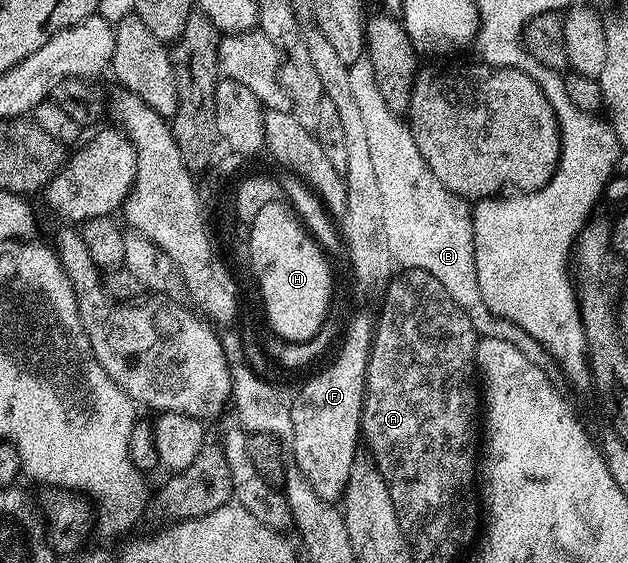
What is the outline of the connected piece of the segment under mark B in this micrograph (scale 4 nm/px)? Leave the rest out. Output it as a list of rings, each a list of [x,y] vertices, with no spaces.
[[[362,58],[349,65],[349,77],[351,78],[351,90],[359,105],[362,117],[365,119],[367,129],[367,139],[371,150],[371,159],[375,166],[375,174],[379,181],[379,191],[383,197],[383,227],[387,234],[387,246],[391,246],[391,254],[394,261],[402,269],[418,268],[419,270],[427,270],[427,274],[432,274],[443,286],[443,290],[447,290],[447,294],[451,294],[451,298],[455,301],[455,306],[463,309],[467,315],[473,320],[473,329],[476,330],[478,337],[486,336],[487,338],[503,338],[503,342],[511,342],[511,346],[515,346],[515,350],[519,350],[531,362],[535,362],[535,366],[539,366],[549,376],[549,379],[557,382],[562,379],[561,368],[553,361],[553,356],[539,342],[535,342],[535,338],[531,338],[531,334],[527,334],[525,330],[519,326],[515,326],[510,320],[505,320],[501,316],[493,315],[493,311],[483,302],[483,296],[479,294],[479,282],[475,268],[475,242],[473,241],[473,210],[470,201],[464,196],[456,196],[451,190],[447,190],[443,186],[443,182],[439,182],[439,178],[435,178],[435,174],[431,174],[431,170],[427,166],[427,162],[423,162],[423,154],[419,154],[419,146],[415,146],[415,138],[413,131],[409,129],[408,123],[398,113],[391,110],[391,106],[387,106],[386,100],[383,99],[383,93],[379,90],[379,82],[376,81],[375,66],[371,64],[368,58]]]

